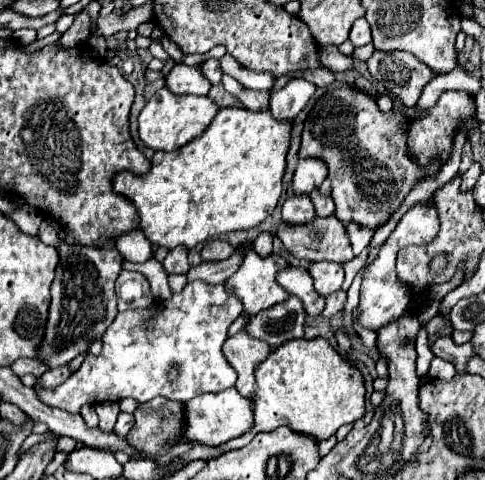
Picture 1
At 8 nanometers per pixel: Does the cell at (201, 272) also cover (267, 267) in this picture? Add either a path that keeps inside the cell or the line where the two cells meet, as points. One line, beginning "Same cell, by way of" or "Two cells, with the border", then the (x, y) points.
Two cells, with the border (223, 284), (227, 280), (227, 277), (231, 276), (231, 273), (238, 271), (239, 265), (242, 263), (242, 255), (239, 251), (236, 250)

